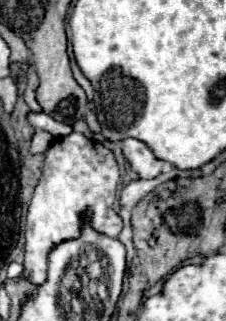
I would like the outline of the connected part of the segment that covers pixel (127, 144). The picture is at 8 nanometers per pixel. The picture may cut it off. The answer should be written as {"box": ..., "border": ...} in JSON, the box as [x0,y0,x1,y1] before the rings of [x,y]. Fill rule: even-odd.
{"box":[123,138,163,178],"border":[[[137,138],[123,140],[123,156],[141,178],[155,178],[163,168],[163,162],[153,158],[153,150],[149,150],[149,146]]]}

